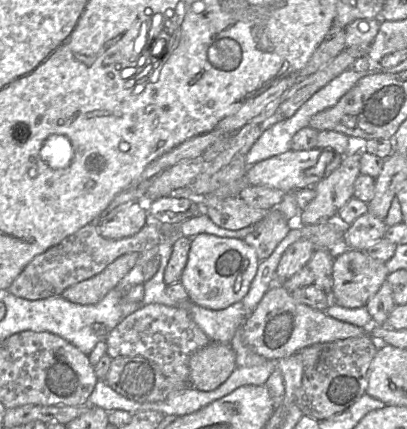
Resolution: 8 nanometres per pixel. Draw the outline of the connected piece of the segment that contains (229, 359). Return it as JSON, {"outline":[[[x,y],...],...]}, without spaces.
{"outline":[[[211,342],[189,361],[189,382],[203,391],[219,387],[236,368],[236,354],[229,344]]]}

